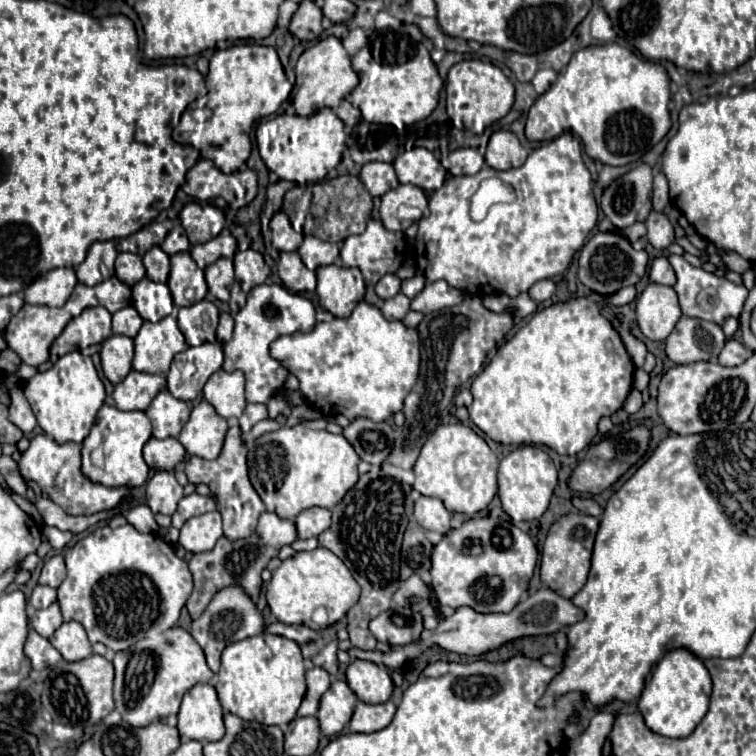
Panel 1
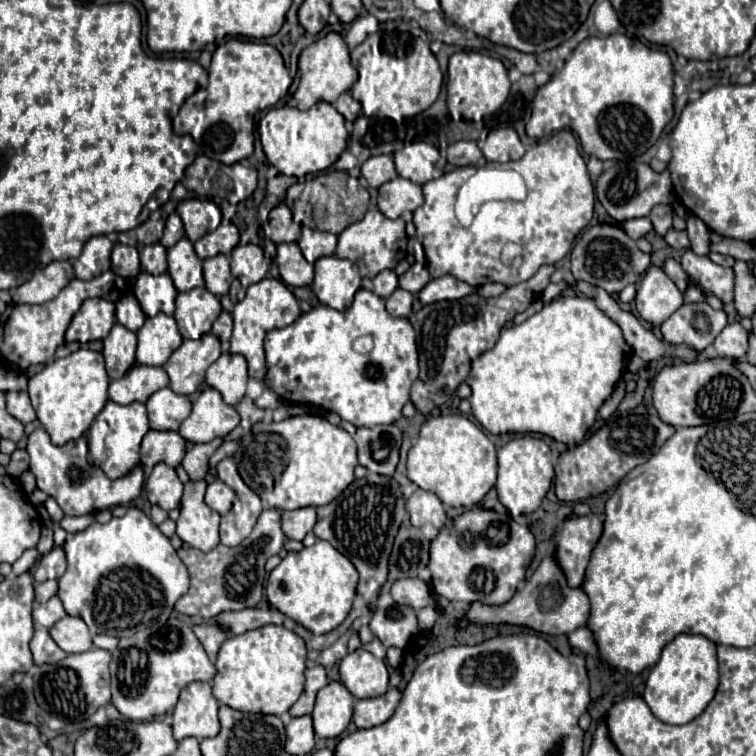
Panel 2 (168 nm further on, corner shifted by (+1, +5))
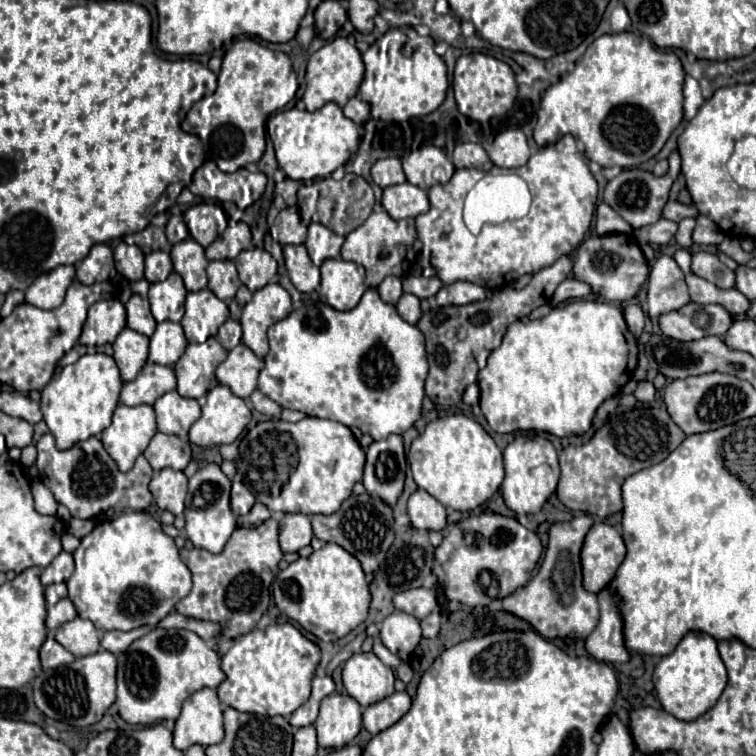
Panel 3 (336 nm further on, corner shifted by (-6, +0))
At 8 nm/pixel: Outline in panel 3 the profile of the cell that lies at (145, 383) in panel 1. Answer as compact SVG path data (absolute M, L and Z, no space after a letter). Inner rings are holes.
M146 363L134 381L124 383L120 403L124 405L154 405L158 397L176 389L176 375L172 367Z

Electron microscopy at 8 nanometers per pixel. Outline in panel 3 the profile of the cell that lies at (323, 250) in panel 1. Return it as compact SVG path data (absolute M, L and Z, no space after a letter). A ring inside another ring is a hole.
M310 223L308 226L308 239L306 239L304 245L310 253L312 263L320 267L322 261L340 257L342 243L344 243L344 237L340 237L338 233L332 233L332 229L328 229L320 223Z

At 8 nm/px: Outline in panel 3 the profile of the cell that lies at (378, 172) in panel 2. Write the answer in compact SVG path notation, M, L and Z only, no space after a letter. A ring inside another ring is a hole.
M386 157L386 159L378 159L372 165L372 179L376 185L380 185L382 189L388 185L396 185L396 183L404 183L404 171L400 165L398 157Z

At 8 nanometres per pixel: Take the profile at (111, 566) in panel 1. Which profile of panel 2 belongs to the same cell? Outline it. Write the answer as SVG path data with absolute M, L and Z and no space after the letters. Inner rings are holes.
M135 506L123 518L113 518L107 524L93 522L83 532L67 536L63 550L67 554L67 572L59 578L59 592L65 612L85 620L91 634L107 634L129 638L141 628L165 622L173 612L175 602L189 590L189 574L169 538Z

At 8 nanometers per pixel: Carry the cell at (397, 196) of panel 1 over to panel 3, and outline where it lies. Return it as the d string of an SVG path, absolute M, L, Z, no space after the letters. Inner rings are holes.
M408 181L400 183L400 185L386 187L384 197L382 197L382 205L392 219L416 217L416 215L426 213L430 209L426 191L408 183Z

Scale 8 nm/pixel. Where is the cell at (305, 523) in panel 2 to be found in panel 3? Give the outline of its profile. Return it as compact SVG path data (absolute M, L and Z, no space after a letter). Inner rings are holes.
M284 515L280 521L280 531L278 531L278 541L280 549L284 553L294 553L300 551L302 547L310 545L312 539L312 525L308 515Z

